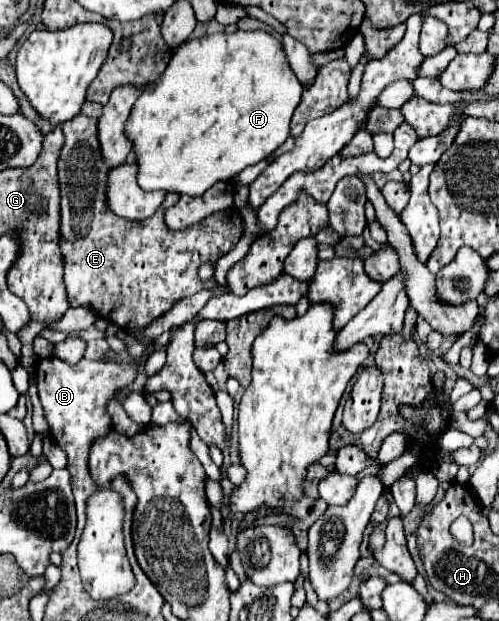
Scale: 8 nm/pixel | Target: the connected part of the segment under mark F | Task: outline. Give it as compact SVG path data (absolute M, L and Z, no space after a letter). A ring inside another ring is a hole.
M257 29L257 31L237 31L233 35L227 33L213 33L213 35L205 35L201 39L191 39L187 43L183 43L171 57L167 69L157 77L155 83L151 83L135 101L131 115L125 123L125 135L127 139L133 143L133 151L137 155L137 183L143 191L165 191L165 193L179 193L179 195L191 195L191 197L199 197L203 195L209 187L213 187L217 181L229 181L233 179L237 173L241 173L245 167L255 165L257 161L263 161L265 157L269 157L277 147L281 147L285 143L285 139L289 137L289 121L291 115L295 111L295 107L301 101L301 91L303 85L299 83L299 79L295 77L295 73L291 71L287 59L285 59L285 51L281 49L281 45L277 43L275 37L271 37L269 33Z

